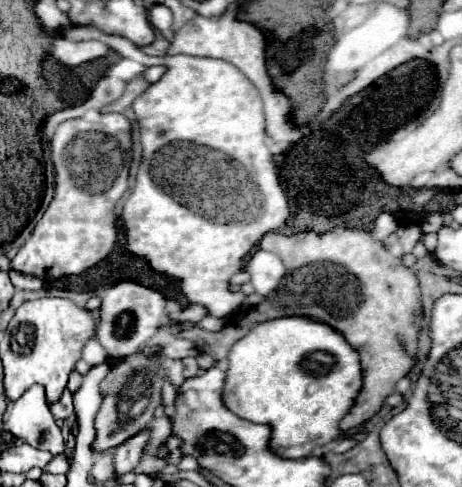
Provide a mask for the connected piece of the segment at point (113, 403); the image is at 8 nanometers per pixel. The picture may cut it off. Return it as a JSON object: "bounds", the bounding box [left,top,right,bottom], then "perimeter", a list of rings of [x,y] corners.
{"bounds":[93,346,163,452],"perimeter":[[[145,346],[143,350],[129,354],[111,366],[109,374],[101,382],[103,404],[95,418],[97,438],[93,442],[93,448],[97,452],[119,446],[121,442],[125,442],[125,438],[131,438],[133,434],[137,434],[137,430],[143,430],[151,422],[153,412],[161,406],[161,386],[163,386],[163,374],[151,372],[161,370],[161,366],[153,362],[157,356],[159,346]]]}

